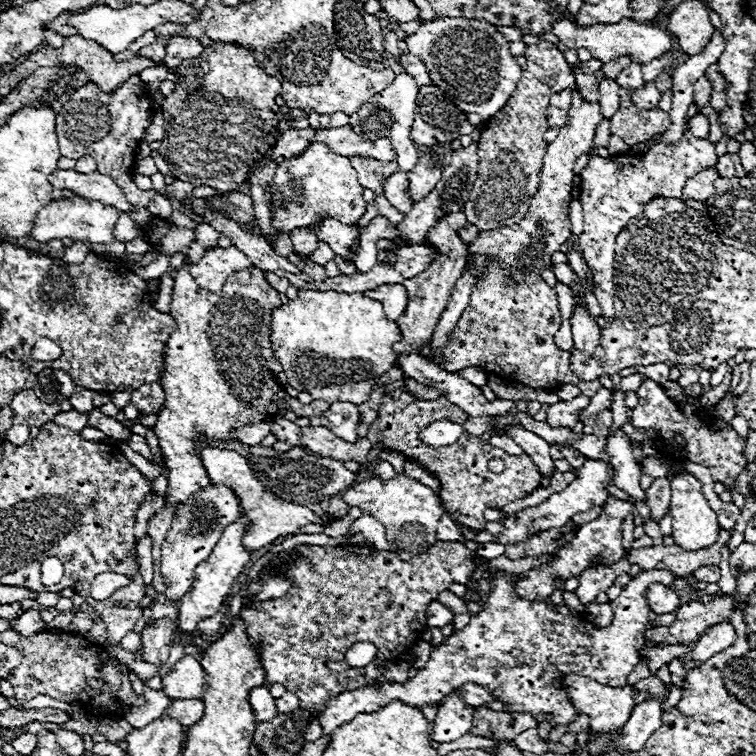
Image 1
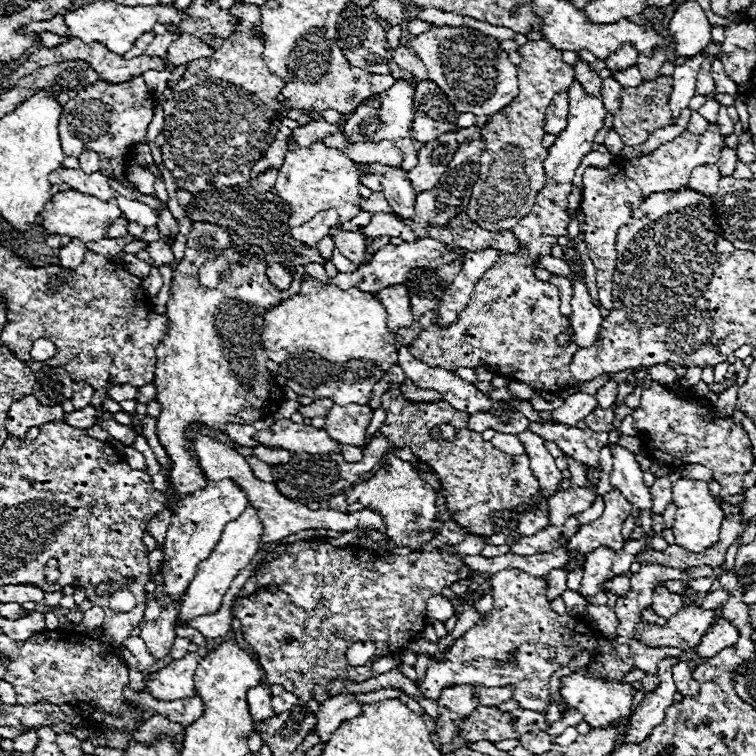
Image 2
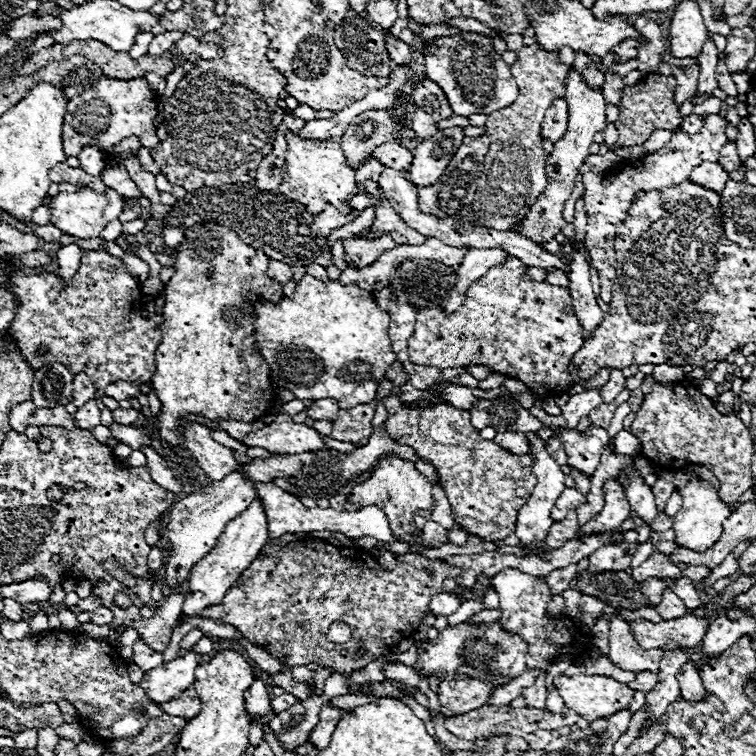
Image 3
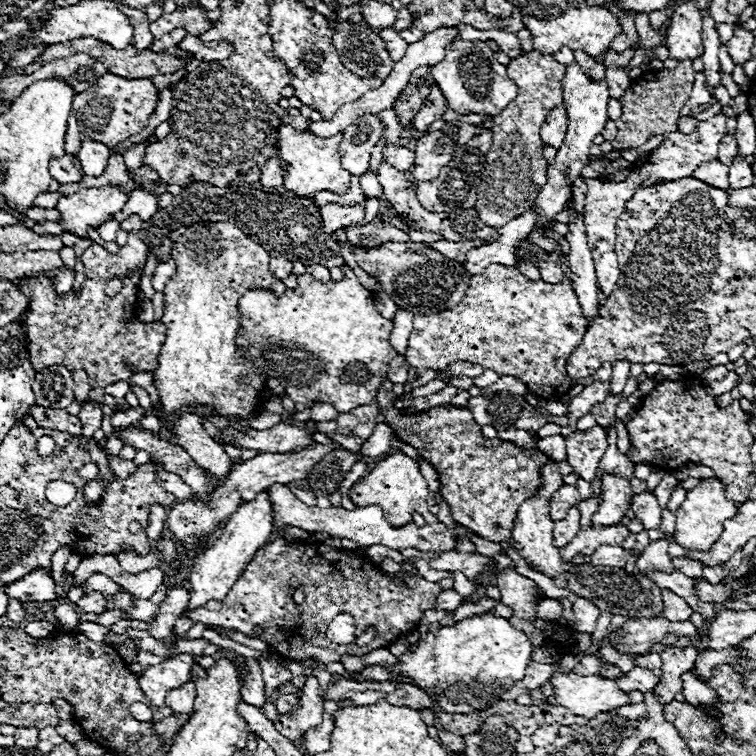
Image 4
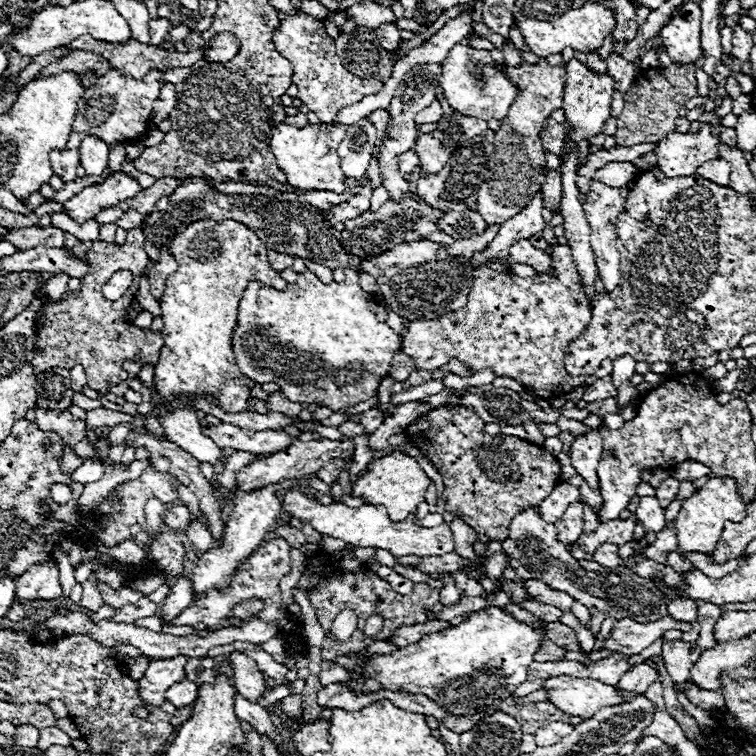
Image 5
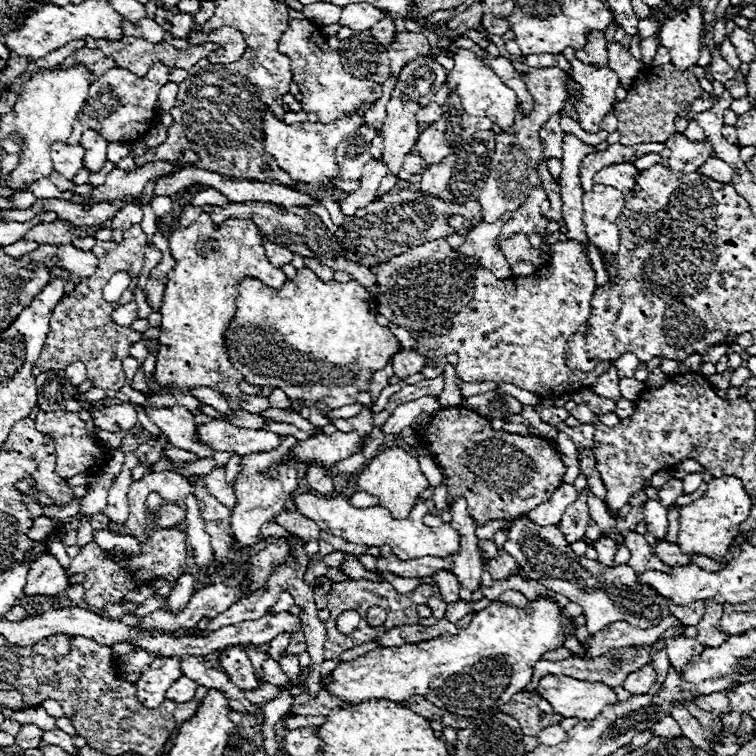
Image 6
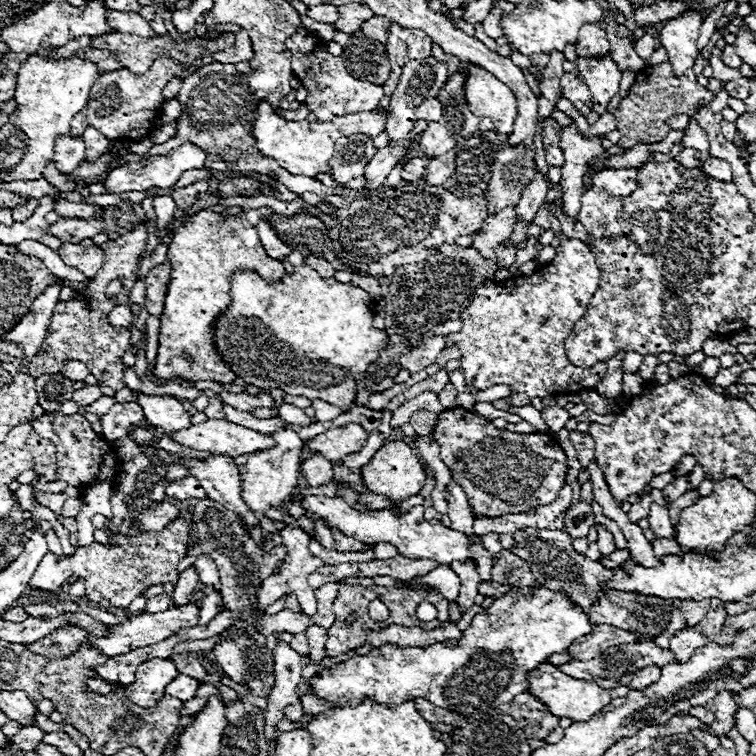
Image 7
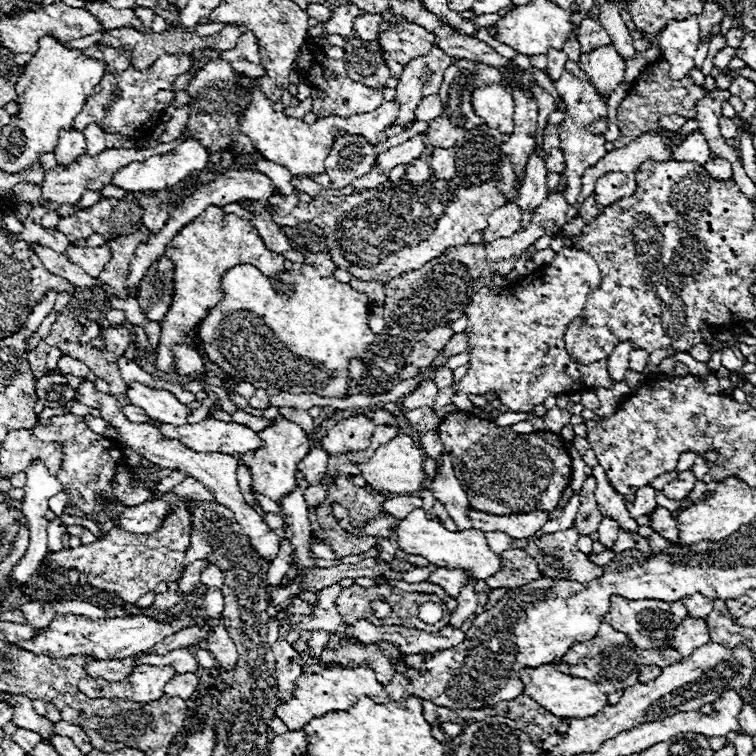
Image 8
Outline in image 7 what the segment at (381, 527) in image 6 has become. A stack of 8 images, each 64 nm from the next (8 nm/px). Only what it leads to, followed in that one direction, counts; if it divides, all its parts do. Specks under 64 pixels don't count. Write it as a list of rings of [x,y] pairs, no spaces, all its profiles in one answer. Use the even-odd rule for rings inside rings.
[[[308,496],[302,500],[304,508],[314,512],[318,520],[326,518],[328,526],[336,526],[340,528],[340,532],[344,532],[346,536],[352,536],[364,544],[378,544],[378,542],[388,542],[392,546],[398,548],[400,556],[410,558],[410,560],[434,560],[438,564],[446,564],[450,566],[452,562],[466,562],[472,560],[478,568],[478,574],[482,580],[490,580],[492,574],[492,566],[494,566],[494,558],[492,554],[482,546],[480,536],[474,536],[474,540],[470,540],[468,534],[462,534],[458,530],[446,528],[442,524],[430,524],[428,520],[424,520],[424,506],[414,506],[408,514],[404,516],[394,516],[390,510],[372,510],[372,512],[356,512],[354,508],[350,508],[344,500],[340,498],[326,498],[326,496]]]

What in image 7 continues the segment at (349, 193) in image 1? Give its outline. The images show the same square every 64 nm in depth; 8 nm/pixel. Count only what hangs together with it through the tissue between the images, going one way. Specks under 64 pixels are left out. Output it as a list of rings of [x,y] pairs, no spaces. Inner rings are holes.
[[[260,100],[258,108],[254,112],[254,120],[248,128],[248,134],[254,136],[256,148],[264,154],[274,158],[284,170],[290,174],[300,174],[300,176],[310,176],[316,178],[318,174],[330,174],[328,160],[332,158],[334,152],[334,142],[340,136],[352,136],[352,134],[366,134],[370,138],[376,138],[380,132],[384,132],[386,122],[390,118],[390,110],[372,110],[372,112],[356,112],[350,116],[336,116],[328,122],[294,122],[294,120],[284,120],[274,112],[268,100]]]

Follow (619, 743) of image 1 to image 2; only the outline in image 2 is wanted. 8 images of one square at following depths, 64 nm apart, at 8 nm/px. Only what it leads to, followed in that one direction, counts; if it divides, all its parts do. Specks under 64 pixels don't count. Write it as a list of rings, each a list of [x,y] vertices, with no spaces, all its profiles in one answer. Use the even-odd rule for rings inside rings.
[[[666,656],[658,664],[656,674],[660,678],[660,684],[654,692],[648,692],[644,696],[644,702],[630,716],[630,726],[626,730],[626,742],[636,744],[638,740],[644,740],[656,724],[662,724],[666,708],[674,704],[674,694],[678,692],[674,684],[674,676],[672,676],[672,666],[676,666],[678,662],[682,662],[680,656]]]

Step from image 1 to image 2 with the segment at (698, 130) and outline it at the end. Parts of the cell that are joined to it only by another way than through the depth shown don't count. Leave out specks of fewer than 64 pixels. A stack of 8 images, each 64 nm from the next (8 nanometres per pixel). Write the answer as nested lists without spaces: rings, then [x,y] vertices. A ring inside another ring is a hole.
[[[692,112],[692,118],[686,124],[686,130],[692,132],[692,134],[702,134],[706,128],[708,128],[708,122],[698,112]]]

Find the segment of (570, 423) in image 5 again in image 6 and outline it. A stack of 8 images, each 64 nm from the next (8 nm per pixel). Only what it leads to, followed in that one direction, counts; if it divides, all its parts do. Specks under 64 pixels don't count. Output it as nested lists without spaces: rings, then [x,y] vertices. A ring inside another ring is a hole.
[[[560,422],[558,430],[570,436],[570,440],[576,444],[576,448],[592,448],[594,446],[594,426],[592,424],[580,424],[570,428],[565,422]]]

